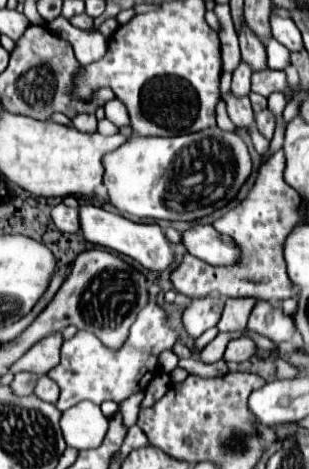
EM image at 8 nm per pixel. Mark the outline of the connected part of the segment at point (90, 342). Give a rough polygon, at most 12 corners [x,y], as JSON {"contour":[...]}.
{"contour":[[150,301],[120,349],[78,331],[48,373],[60,411],[124,401],[178,341]]}

